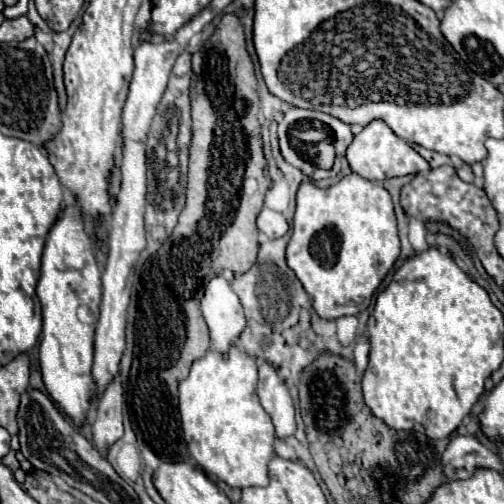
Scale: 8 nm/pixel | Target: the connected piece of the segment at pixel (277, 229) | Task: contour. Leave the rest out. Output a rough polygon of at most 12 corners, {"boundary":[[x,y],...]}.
{"boundary":[[262,209],[256,225],[268,239],[288,231],[280,213]]}

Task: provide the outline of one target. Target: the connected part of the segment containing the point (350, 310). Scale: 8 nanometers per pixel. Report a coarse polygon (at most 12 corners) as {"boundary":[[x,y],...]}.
{"boundary":[[304,181],[286,263],[334,321],[400,255],[390,193]]}

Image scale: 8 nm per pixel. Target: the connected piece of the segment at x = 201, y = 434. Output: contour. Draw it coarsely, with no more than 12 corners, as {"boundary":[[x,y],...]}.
{"boundary":[[232,347],[178,387],[190,455],[238,489],[268,485],[274,425],[256,361]]}

